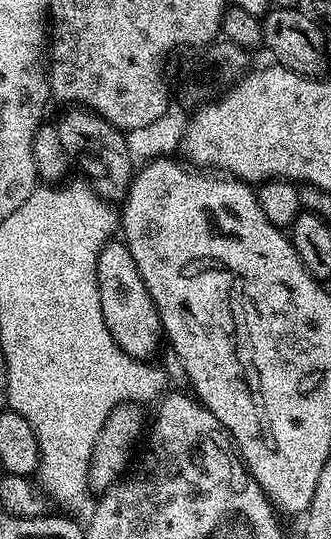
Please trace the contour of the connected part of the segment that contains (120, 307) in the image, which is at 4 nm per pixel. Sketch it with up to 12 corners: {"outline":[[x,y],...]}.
{"outline":[[124,241],[99,252],[103,320],[119,348],[152,359],[163,342],[151,292]]}

